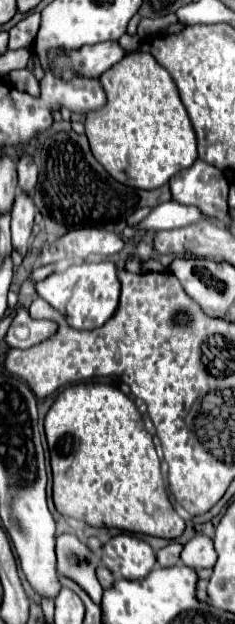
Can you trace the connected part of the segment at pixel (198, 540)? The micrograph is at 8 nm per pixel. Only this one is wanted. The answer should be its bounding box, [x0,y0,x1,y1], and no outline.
[181,535,217,569]

